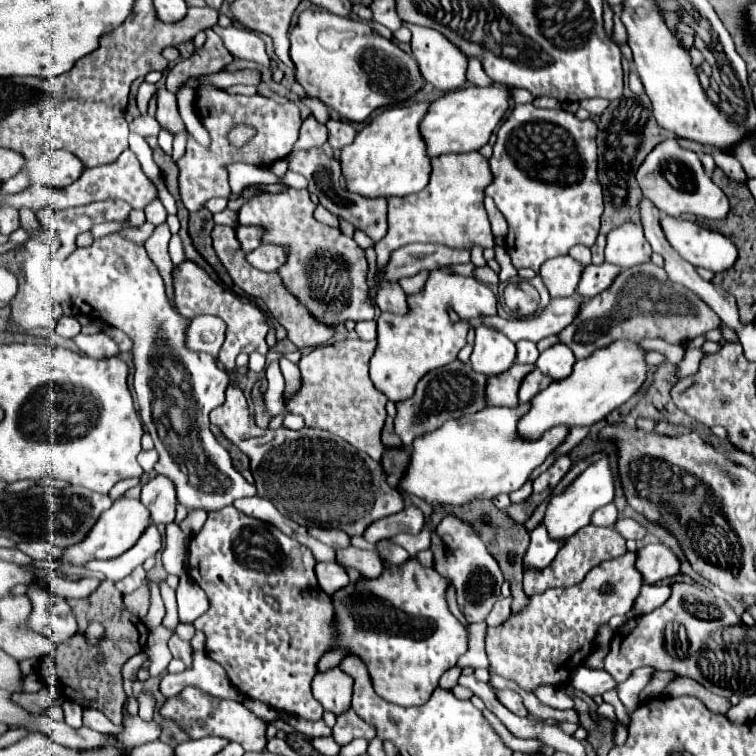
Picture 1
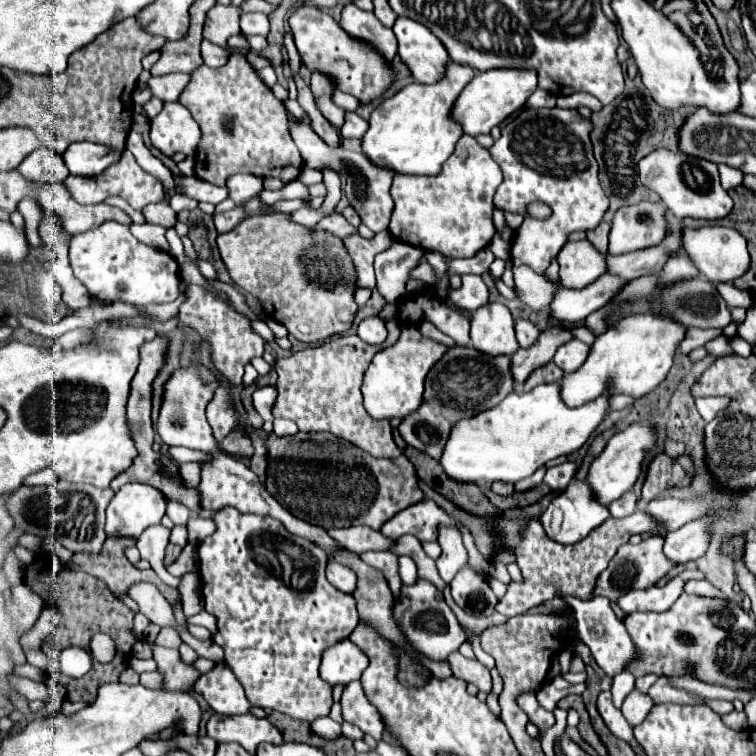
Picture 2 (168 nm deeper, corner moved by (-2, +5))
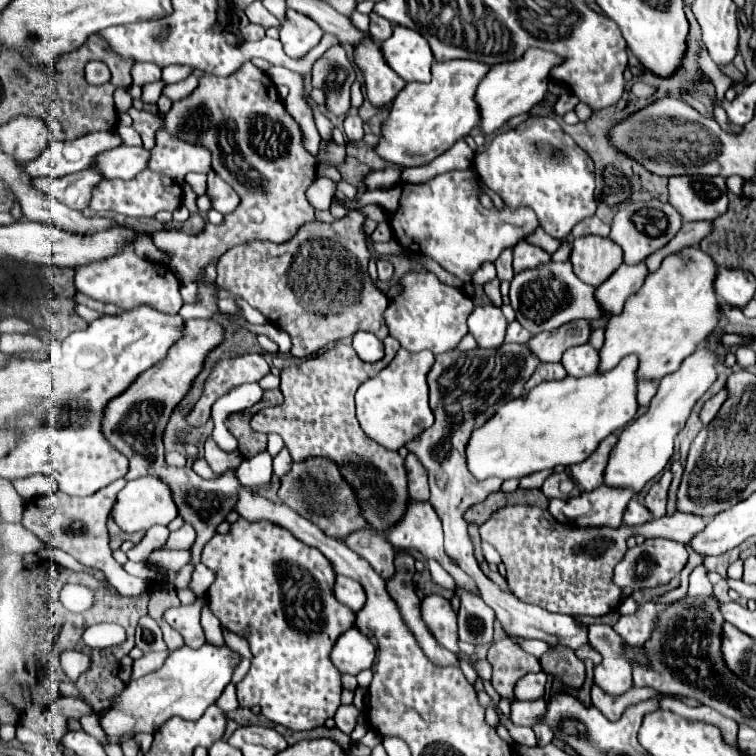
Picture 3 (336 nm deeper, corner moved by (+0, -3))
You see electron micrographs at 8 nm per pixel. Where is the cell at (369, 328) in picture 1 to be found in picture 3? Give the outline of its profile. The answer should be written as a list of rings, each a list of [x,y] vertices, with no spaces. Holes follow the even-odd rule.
[[[357,332],[353,336],[353,348],[365,362],[377,362],[383,358],[383,342],[369,332]]]

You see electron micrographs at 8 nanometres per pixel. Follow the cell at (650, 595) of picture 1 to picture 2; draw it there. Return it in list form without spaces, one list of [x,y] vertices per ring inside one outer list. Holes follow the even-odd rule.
[[[687,580],[683,586],[683,592],[687,594],[705,594],[705,596],[719,596],[725,598],[715,586],[711,586],[707,580]]]

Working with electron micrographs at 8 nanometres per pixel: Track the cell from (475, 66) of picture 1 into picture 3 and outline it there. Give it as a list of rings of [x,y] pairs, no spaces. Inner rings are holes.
[[[449,60],[449,62],[435,62],[433,64],[433,80],[429,84],[407,84],[399,96],[395,98],[389,118],[383,124],[383,136],[377,144],[377,154],[389,162],[401,164],[401,166],[423,166],[427,160],[443,154],[449,150],[457,140],[467,136],[479,122],[479,106],[475,102],[475,90],[479,82],[487,76],[491,66],[483,66],[483,62],[473,60]]]

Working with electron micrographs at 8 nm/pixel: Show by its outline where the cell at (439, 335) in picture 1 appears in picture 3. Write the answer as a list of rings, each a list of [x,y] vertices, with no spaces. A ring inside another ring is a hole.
[[[401,348],[385,370],[381,370],[375,378],[361,384],[355,396],[357,420],[367,436],[371,436],[387,450],[397,452],[407,442],[417,438],[421,430],[427,430],[435,422],[433,412],[429,408],[429,390],[425,380],[431,366],[433,354],[429,350],[413,354]]]

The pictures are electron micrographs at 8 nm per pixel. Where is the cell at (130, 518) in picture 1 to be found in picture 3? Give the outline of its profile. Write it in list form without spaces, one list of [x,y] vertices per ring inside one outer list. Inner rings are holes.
[[[147,474],[127,482],[127,486],[117,494],[117,504],[113,510],[113,518],[117,526],[125,532],[139,532],[139,530],[149,530],[155,524],[169,524],[177,514],[179,510],[173,502],[173,494],[169,486],[165,486],[161,478],[155,478],[155,474]]]

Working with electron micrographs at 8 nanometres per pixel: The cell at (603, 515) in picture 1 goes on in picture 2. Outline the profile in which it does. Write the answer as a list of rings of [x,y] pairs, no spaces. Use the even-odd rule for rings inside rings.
[[[627,492],[623,494],[623,498],[617,498],[615,502],[611,502],[611,516],[613,518],[625,518],[625,516],[631,516],[635,512],[635,494],[633,492]]]

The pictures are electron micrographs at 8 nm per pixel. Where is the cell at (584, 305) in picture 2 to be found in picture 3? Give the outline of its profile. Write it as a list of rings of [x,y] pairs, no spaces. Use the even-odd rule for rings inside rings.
[[[645,262],[639,264],[621,264],[609,280],[605,280],[597,288],[597,302],[601,304],[603,310],[609,314],[619,314],[623,310],[623,304],[627,298],[637,292],[637,288],[645,282],[649,270]]]

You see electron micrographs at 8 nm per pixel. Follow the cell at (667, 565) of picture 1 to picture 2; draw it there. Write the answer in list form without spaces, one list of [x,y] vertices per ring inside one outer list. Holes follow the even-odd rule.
[[[707,518],[693,520],[675,532],[667,532],[663,540],[663,554],[667,560],[675,562],[675,566],[697,560],[705,554],[709,542]]]

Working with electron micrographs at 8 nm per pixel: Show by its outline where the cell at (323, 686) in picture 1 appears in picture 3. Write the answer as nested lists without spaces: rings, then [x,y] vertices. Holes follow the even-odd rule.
[[[353,626],[345,634],[341,634],[337,644],[333,646],[331,660],[341,672],[355,676],[361,670],[371,668],[375,660],[375,646],[369,642],[369,638],[365,638],[365,634],[357,630],[357,626]]]

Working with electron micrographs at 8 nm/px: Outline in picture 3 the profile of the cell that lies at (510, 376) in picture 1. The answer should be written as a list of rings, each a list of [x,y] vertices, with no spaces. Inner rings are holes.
[[[573,320],[571,324],[561,326],[559,330],[541,332],[529,340],[529,348],[541,356],[543,362],[559,362],[563,352],[573,346],[589,342],[591,320]]]

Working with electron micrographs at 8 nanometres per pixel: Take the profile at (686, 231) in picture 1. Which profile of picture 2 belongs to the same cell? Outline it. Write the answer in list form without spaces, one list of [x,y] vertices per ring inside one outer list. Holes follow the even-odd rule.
[[[703,226],[703,228],[683,228],[683,252],[695,262],[697,270],[711,282],[733,282],[749,268],[747,242],[739,230],[727,226]]]

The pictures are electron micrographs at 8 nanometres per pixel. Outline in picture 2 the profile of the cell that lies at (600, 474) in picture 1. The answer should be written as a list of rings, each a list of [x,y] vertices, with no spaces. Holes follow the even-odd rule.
[[[649,422],[629,424],[625,430],[611,436],[605,450],[589,466],[589,474],[587,474],[587,482],[591,482],[591,490],[595,490],[595,494],[599,494],[599,502],[609,504],[609,502],[617,500],[623,492],[633,488],[633,484],[641,472],[641,462],[643,462],[645,450],[651,448],[653,444],[655,444],[655,430],[649,426]]]

